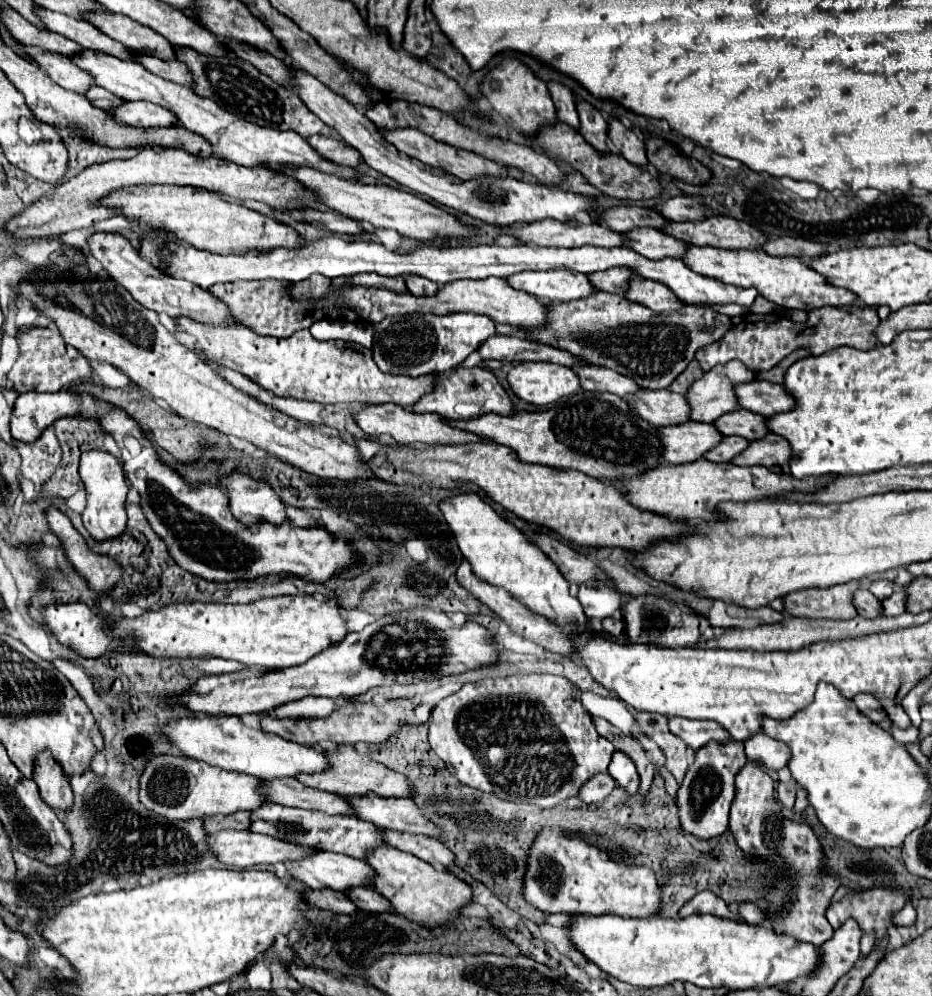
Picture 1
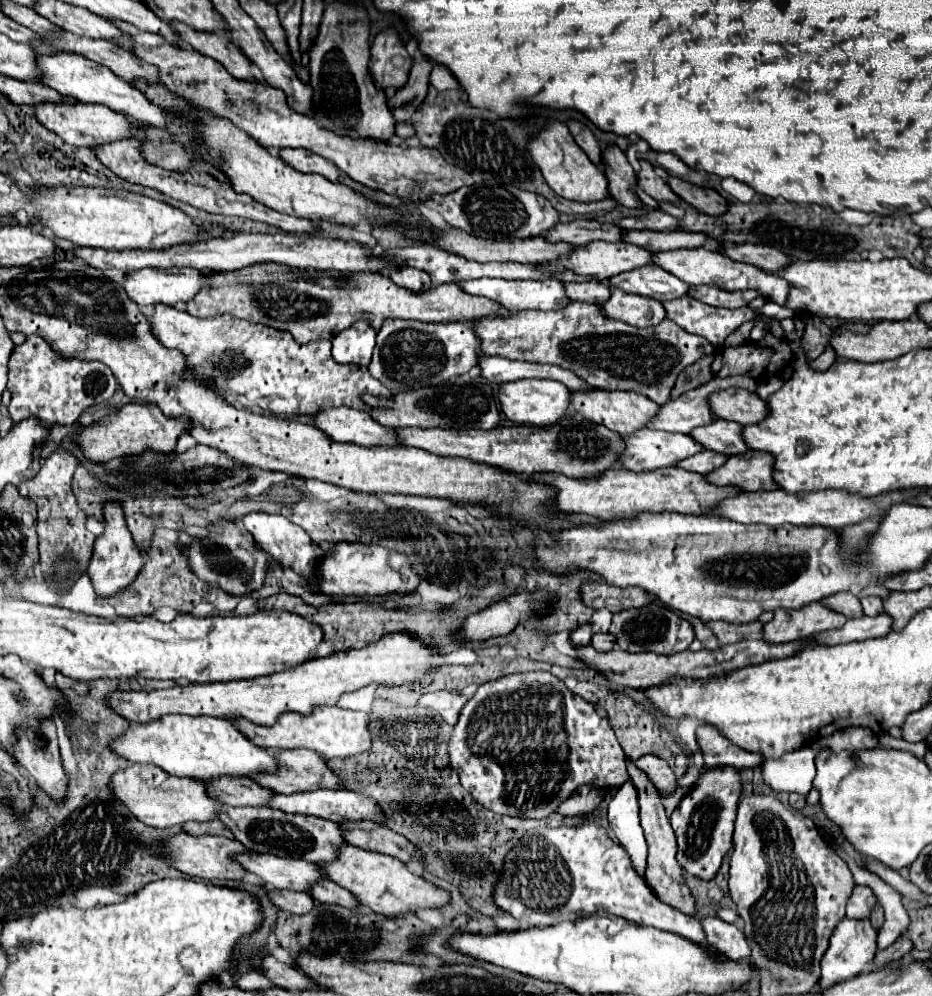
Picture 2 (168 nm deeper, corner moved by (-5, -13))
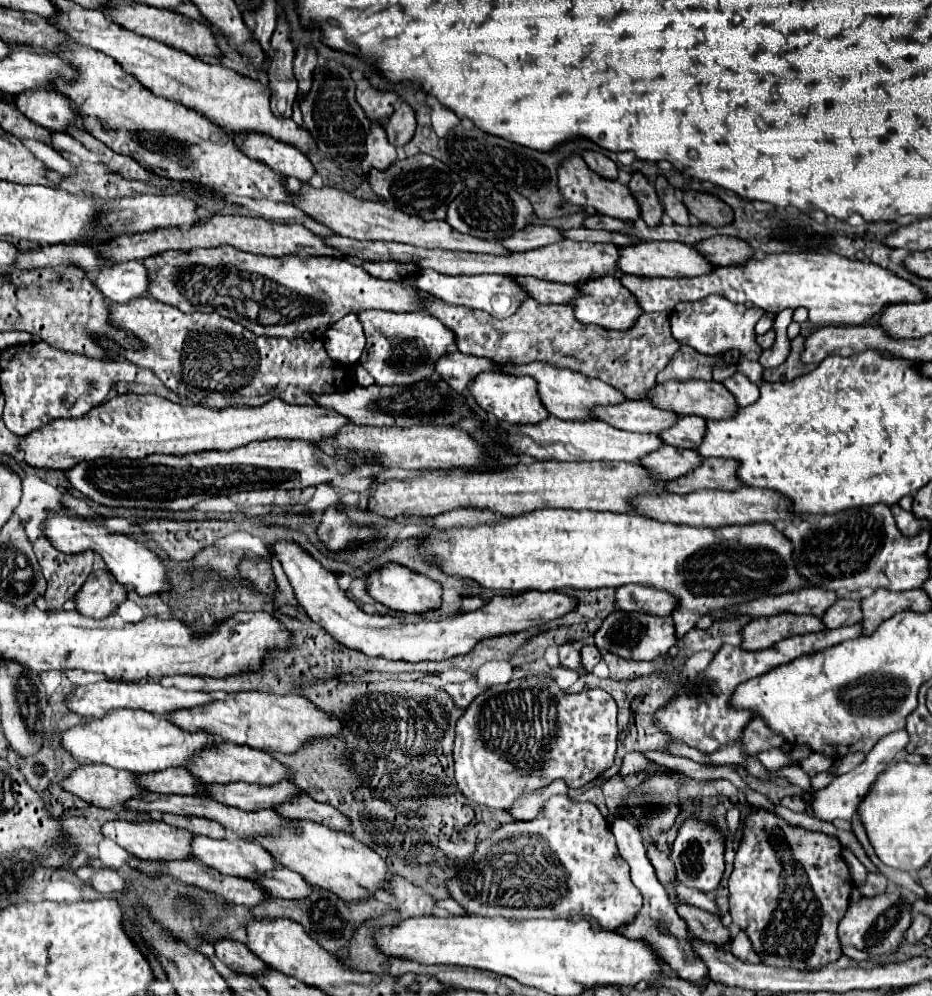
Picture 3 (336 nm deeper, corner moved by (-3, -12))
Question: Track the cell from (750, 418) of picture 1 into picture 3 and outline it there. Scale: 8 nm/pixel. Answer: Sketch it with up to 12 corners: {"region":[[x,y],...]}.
{"region":[[680,417],[660,433],[672,447],[698,449],[706,419]]}

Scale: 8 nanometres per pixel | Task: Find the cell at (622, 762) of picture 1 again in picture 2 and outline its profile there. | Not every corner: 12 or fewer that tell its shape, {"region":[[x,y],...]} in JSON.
{"region":[[624,782],[608,806],[608,822],[644,876],[646,840],[636,788]]}

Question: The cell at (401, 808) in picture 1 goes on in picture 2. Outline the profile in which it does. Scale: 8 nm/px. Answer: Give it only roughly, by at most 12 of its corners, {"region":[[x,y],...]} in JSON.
{"region":[[348,790],[274,794],[268,806],[332,822],[380,822],[370,798]]}

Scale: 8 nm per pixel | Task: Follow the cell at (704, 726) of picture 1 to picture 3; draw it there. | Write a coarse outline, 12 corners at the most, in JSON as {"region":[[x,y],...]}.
{"region":[[752,719],[738,745],[746,757],[780,747],[784,739]]}

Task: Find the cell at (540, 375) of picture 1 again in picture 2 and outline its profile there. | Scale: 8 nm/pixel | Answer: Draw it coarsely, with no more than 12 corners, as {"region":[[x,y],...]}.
{"region":[[556,380],[500,384],[498,400],[514,424],[550,426],[568,410]]}

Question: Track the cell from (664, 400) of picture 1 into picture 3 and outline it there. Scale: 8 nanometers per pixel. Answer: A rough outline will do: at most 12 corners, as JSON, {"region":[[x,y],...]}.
{"region":[[548,363],[500,365],[530,375],[550,415],[586,421],[626,397],[604,381]]}

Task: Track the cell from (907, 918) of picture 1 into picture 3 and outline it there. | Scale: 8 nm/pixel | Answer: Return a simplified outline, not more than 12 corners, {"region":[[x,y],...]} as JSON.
{"region":[[842,847],[842,859],[846,861],[852,879],[856,883],[866,881],[866,867],[856,855]]}

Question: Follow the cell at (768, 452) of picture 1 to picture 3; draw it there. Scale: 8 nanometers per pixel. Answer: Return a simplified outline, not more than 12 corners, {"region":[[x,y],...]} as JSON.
{"region":[[708,457],[670,481],[668,491],[734,491],[738,461]]}

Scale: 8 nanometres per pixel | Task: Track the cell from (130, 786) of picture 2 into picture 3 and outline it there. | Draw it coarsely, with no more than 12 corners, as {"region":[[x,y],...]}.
{"region":[[82,765],[62,787],[96,807],[126,811],[144,793],[136,773]]}

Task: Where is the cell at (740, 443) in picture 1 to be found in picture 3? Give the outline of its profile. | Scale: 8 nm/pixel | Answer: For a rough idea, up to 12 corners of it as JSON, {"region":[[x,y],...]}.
{"region":[[664,445],[646,455],[644,465],[656,479],[678,479],[696,469],[694,449]]}

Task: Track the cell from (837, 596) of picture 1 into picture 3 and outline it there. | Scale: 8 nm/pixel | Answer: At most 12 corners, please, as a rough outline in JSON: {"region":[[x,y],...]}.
{"region":[[780,613],[742,629],[748,651],[800,633],[822,631],[816,615]]}

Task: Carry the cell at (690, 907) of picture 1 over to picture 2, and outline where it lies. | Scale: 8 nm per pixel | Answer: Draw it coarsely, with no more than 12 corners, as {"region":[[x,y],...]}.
{"region":[[702,918],[708,942],[726,958],[750,956],[744,934],[734,924]]}

